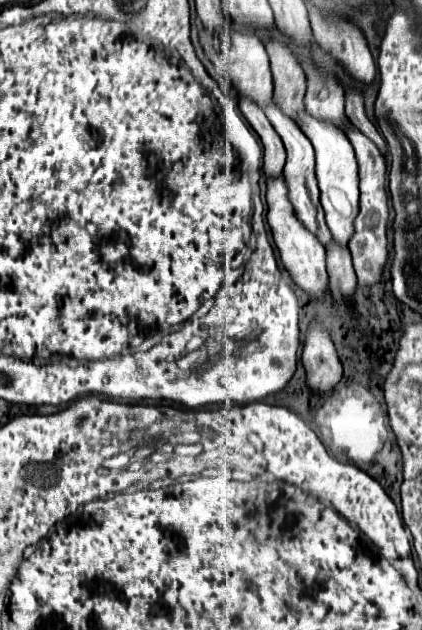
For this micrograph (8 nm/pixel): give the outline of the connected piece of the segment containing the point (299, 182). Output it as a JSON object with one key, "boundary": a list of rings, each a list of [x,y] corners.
{"boundary":[[[271,100],[263,108],[263,112],[269,118],[269,122],[273,124],[273,128],[277,130],[277,134],[281,136],[281,140],[285,144],[285,150],[287,150],[287,162],[285,162],[285,168],[283,168],[283,176],[285,176],[285,182],[287,182],[287,188],[289,188],[289,198],[291,198],[291,204],[297,212],[297,218],[301,218],[305,228],[309,228],[321,240],[321,244],[327,244],[331,240],[331,232],[325,224],[325,214],[321,210],[321,202],[319,202],[319,190],[317,190],[317,180],[315,180],[315,152],[313,152],[313,146],[311,146],[309,138],[305,138],[301,128],[297,128],[295,122],[281,112],[281,108],[275,104],[275,100]]]}

